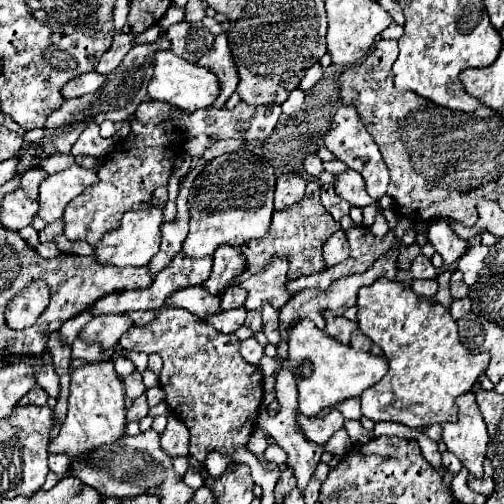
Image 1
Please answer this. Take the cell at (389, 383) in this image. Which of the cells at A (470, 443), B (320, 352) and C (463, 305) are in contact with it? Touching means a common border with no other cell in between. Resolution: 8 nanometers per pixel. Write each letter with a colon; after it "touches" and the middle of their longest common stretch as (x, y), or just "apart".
A: touches (457, 406)
B: touches (381, 378)
C: touches (451, 314)

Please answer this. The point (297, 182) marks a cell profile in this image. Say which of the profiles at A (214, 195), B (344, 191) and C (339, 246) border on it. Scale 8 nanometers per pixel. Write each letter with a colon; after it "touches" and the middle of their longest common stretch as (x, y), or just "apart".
A: touches (273, 193)
B: apart
C: apart

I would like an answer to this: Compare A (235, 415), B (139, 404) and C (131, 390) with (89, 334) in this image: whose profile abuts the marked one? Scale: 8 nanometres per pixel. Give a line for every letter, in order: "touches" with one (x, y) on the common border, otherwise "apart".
A: touches (124, 332)
B: apart
C: apart

